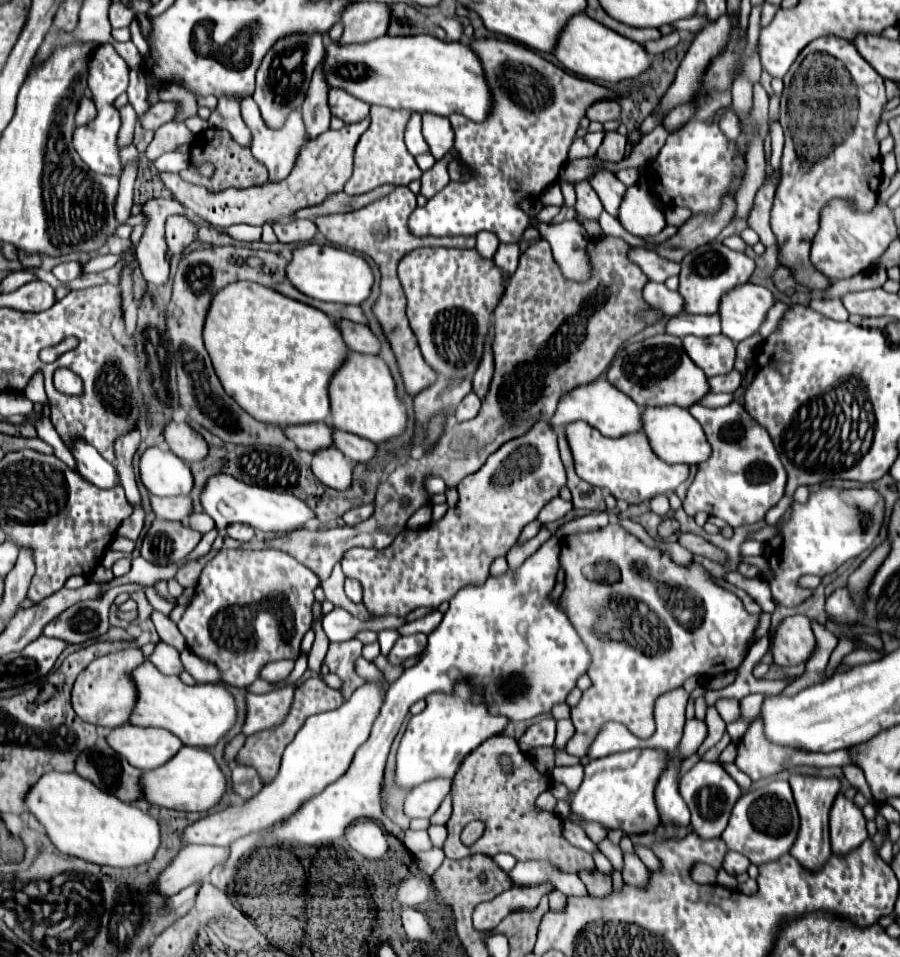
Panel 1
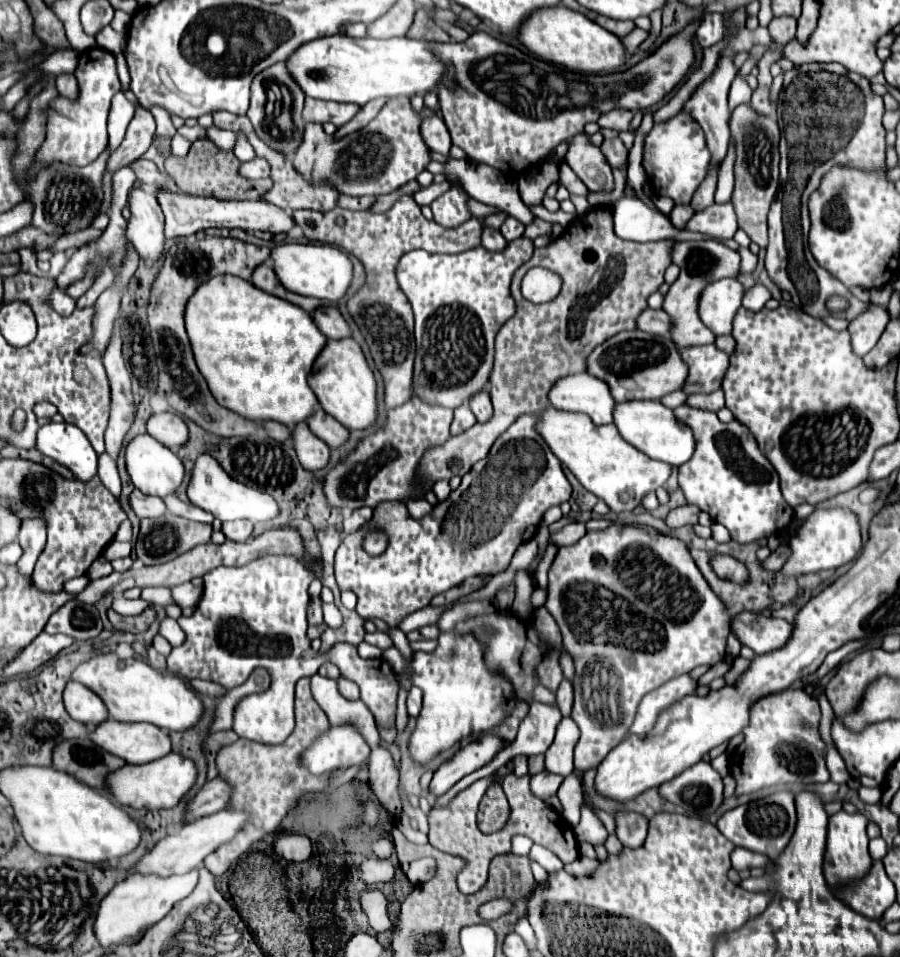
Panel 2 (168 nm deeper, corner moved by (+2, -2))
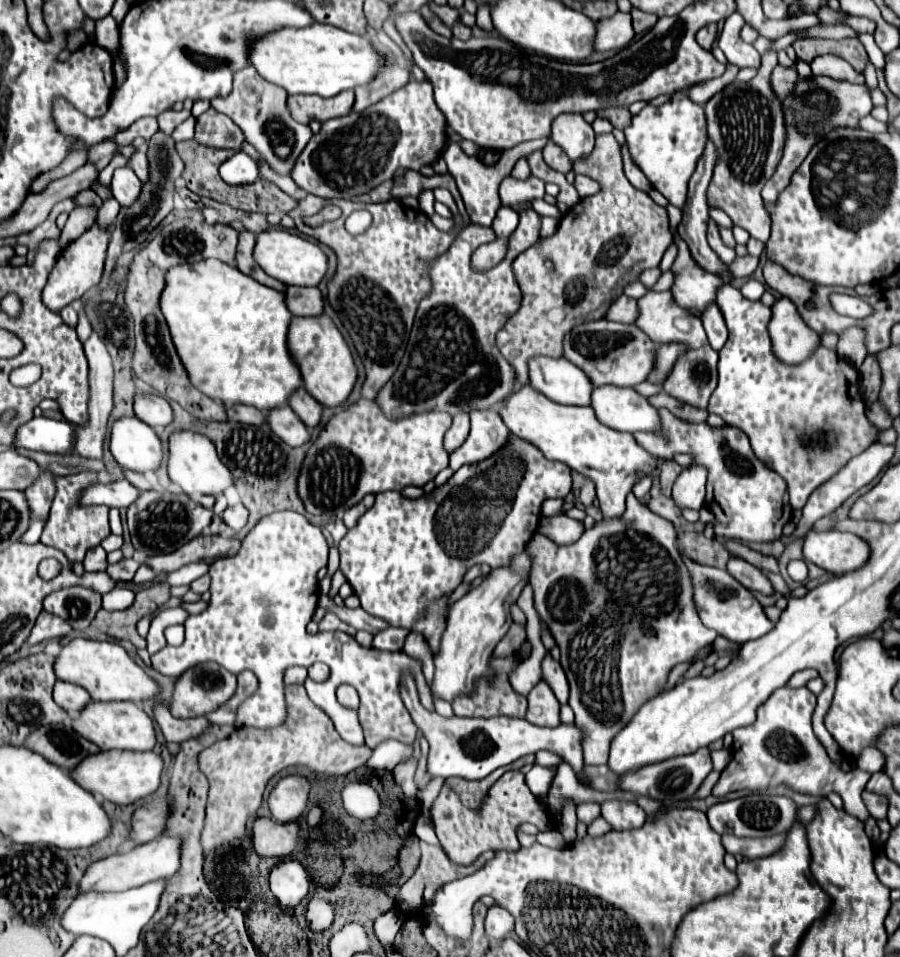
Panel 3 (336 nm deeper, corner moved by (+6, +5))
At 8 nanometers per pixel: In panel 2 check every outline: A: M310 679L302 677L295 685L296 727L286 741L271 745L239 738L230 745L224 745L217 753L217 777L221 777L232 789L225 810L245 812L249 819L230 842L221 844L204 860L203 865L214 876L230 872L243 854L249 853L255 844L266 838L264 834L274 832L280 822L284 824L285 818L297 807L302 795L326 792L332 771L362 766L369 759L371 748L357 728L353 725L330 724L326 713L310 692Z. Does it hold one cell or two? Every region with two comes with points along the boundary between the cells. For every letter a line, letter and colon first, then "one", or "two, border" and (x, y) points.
A: two, border (331, 725), (298, 757), (312, 774), (331, 771)

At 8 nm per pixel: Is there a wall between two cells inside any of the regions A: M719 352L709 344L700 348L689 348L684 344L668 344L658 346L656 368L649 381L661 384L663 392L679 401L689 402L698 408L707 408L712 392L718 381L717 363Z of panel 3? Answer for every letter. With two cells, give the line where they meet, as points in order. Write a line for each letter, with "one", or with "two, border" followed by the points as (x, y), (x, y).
A: two, border (688, 349), (685, 349), (670, 366), (662, 384)

